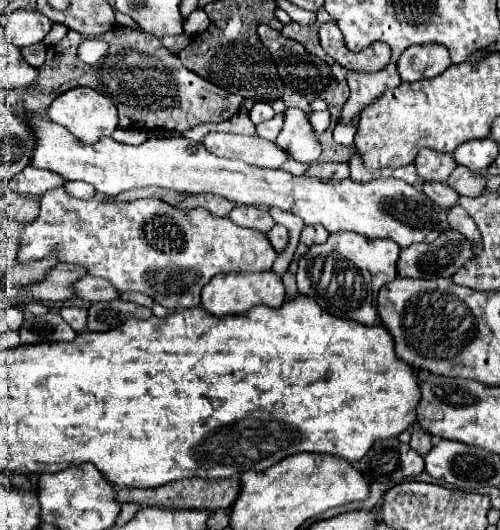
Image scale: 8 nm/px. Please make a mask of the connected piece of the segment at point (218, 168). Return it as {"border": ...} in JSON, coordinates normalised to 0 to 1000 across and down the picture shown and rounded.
{"border":[[[44,211],[40,215],[52,230],[52,238],[72,257],[72,279],[64,294],[64,313],[88,317],[100,325],[112,325],[128,332],[128,340],[164,340],[192,355],[192,362],[208,370],[232,370],[240,362],[284,355],[284,351],[328,351],[356,362],[376,366],[400,366],[400,362],[424,362],[440,366],[472,385],[500,385],[500,389],[524,389],[524,392],[560,392],[568,400],[592,404],[604,411],[612,426],[644,423],[656,438],[680,438],[680,434],[704,434],[732,449],[776,449],[788,453],[800,468],[816,468],[828,457],[868,457],[892,430],[892,400],[876,385],[868,385],[848,362],[832,358],[824,347],[792,336],[752,336],[740,343],[712,343],[704,336],[692,340],[640,340],[640,336],[616,336],[616,332],[584,332],[568,321],[536,321],[536,317],[512,317],[500,309],[488,309],[480,302],[456,302],[444,294],[424,294],[424,287],[412,287],[408,272],[384,272],[372,260],[296,260],[280,275],[240,272],[216,257],[204,257],[192,272],[168,272],[152,264],[128,238],[96,226],[80,215]]]}

